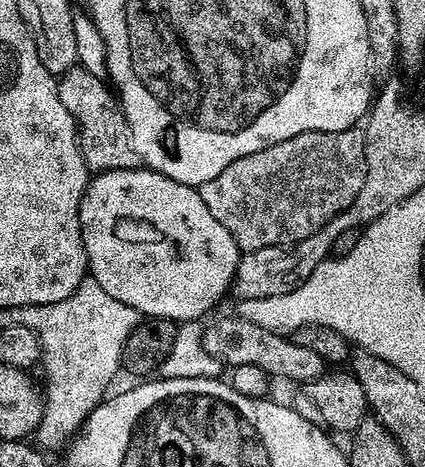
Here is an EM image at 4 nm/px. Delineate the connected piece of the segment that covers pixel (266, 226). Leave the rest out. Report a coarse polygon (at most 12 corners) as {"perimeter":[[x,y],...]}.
{"perimeter":[[363,129],[311,130],[198,189],[240,251],[292,248],[364,183]]}

